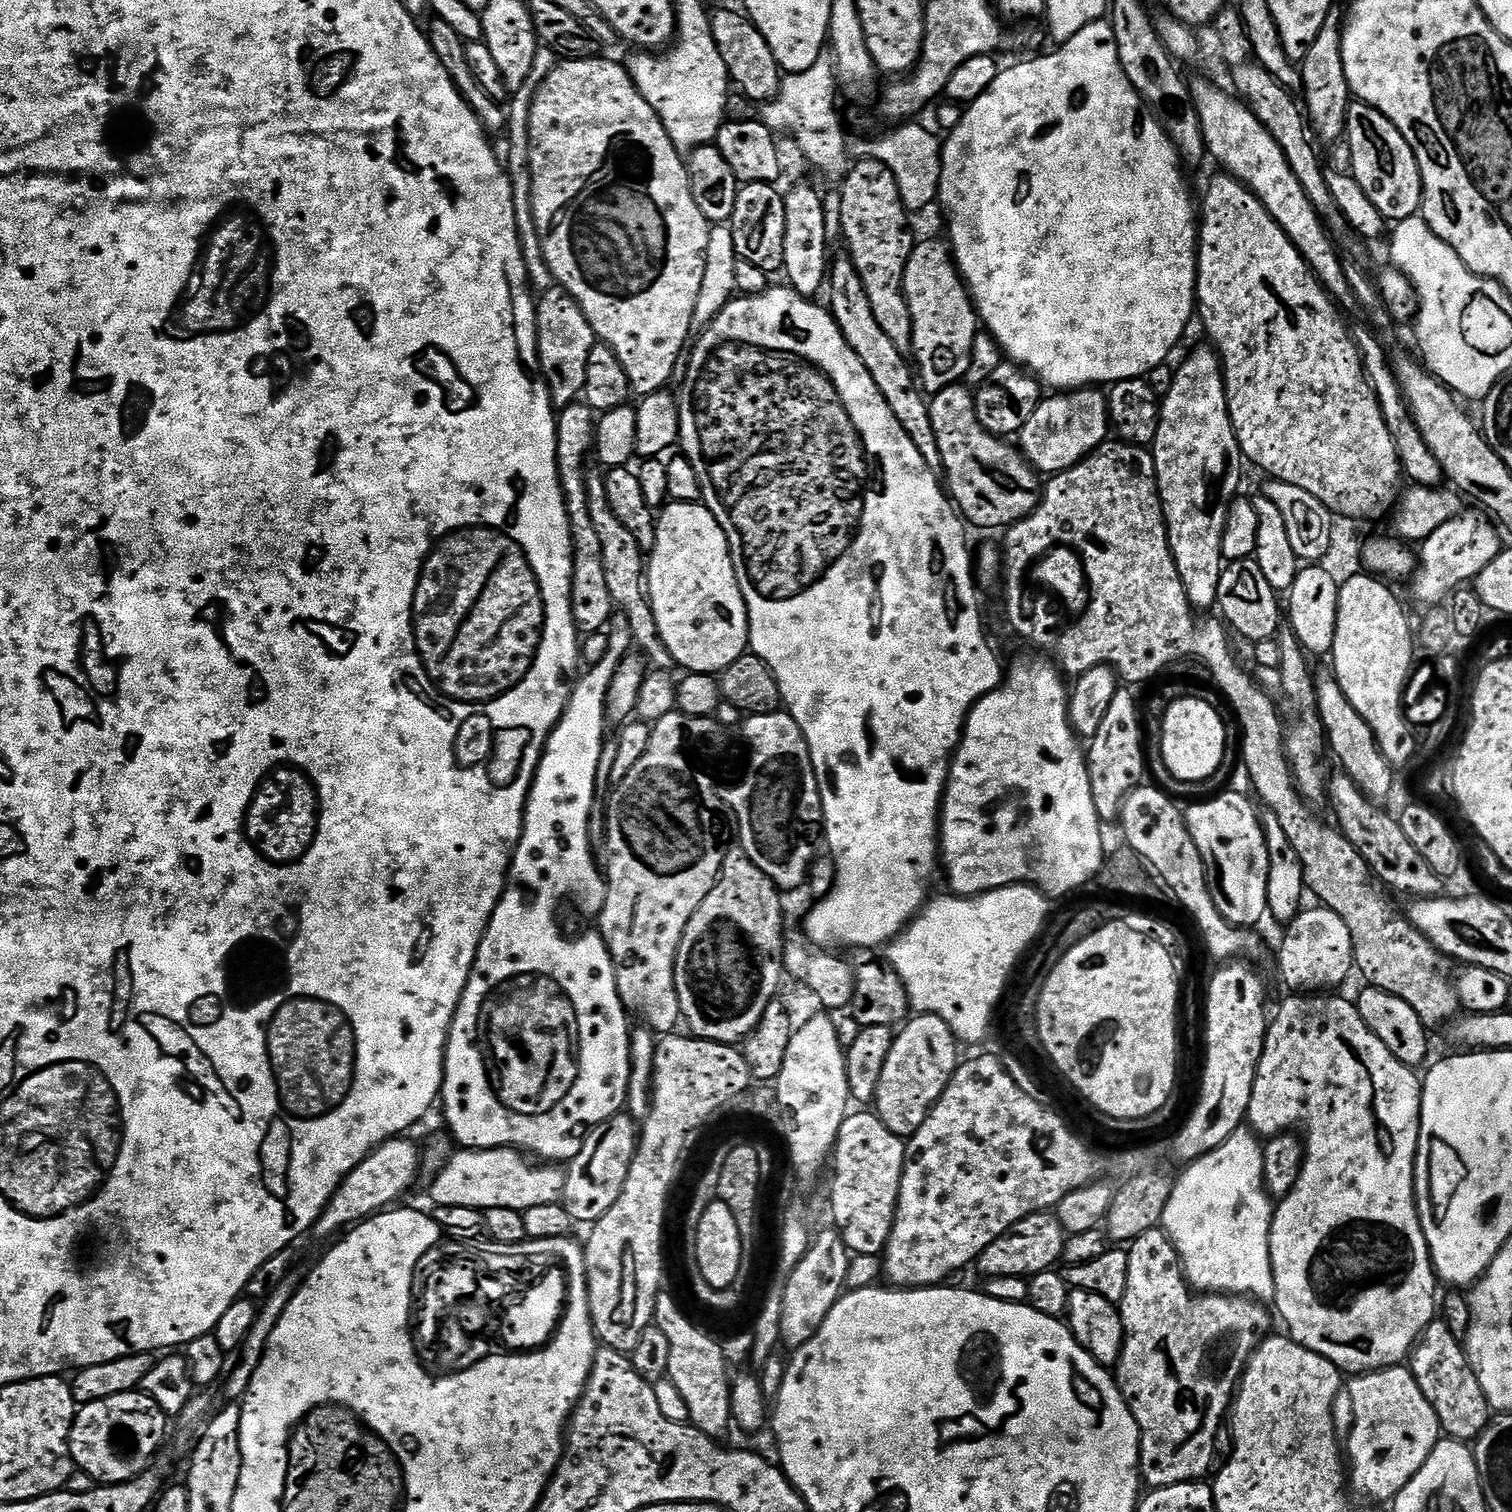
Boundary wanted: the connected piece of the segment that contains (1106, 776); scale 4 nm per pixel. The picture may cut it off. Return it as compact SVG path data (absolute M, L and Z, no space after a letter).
M1128 686L1116 691L1102 726L1098 726L1098 734L1094 734L1086 748L1094 810L1098 810L1101 822L1119 821L1124 800L1146 780L1145 729L1141 709L1140 712L1136 709L1136 696L1132 692L1135 691Z

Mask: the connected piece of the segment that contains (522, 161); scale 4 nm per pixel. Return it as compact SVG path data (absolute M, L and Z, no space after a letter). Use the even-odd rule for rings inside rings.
M547 46L537 47L534 54L534 66L530 66L530 75L526 77L526 82L515 89L510 96L510 105L507 109L506 135L508 134L508 160L506 156L506 171L509 178L512 179L512 201L516 211L516 225L520 235L520 245L522 254L526 262L526 274L528 283L537 293L550 290L554 286L552 271L544 257L544 240L542 239L541 229L534 226L534 210L532 209L532 171L528 165L528 147L530 138L528 137L528 119L532 109L532 99L536 96L536 91L540 84L554 70L558 63L558 54L556 51Z

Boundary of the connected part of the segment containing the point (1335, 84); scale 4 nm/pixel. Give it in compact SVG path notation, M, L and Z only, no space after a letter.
M1332 10L1328 13L1322 30L1318 30L1318 38L1310 46L1310 54L1299 65L1300 83L1304 100L1303 107L1306 109L1306 120L1311 131L1321 136L1324 140L1336 140L1345 135L1346 125L1350 120L1348 106L1352 103L1352 95L1349 83L1346 82L1346 74L1342 66L1342 42L1340 33L1342 31L1342 16Z

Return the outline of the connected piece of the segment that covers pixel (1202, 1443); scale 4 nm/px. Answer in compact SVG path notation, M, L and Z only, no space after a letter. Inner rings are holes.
M1157 1226L1146 1230L1139 1238L1131 1241L1127 1249L1128 1273L1126 1274L1126 1294L1120 1299L1118 1305L1122 1326L1124 1327L1124 1349L1120 1355L1118 1365L1118 1383L1120 1393L1124 1395L1124 1400L1128 1404L1128 1409L1136 1420L1136 1425L1140 1428L1140 1475L1143 1483L1149 1489L1165 1488L1175 1484L1190 1484L1199 1481L1208 1472L1208 1467L1212 1464L1212 1459L1216 1456L1216 1435L1220 1432L1220 1423L1225 1423L1230 1409L1234 1403L1236 1389L1240 1386L1240 1380L1244 1376L1244 1368L1248 1360L1256 1353L1256 1348L1269 1335L1272 1320L1268 1317L1268 1312L1263 1308L1263 1303L1249 1298L1244 1294L1197 1294L1190 1287L1180 1262L1180 1256L1176 1253L1176 1247L1172 1244L1172 1239L1163 1227Z

